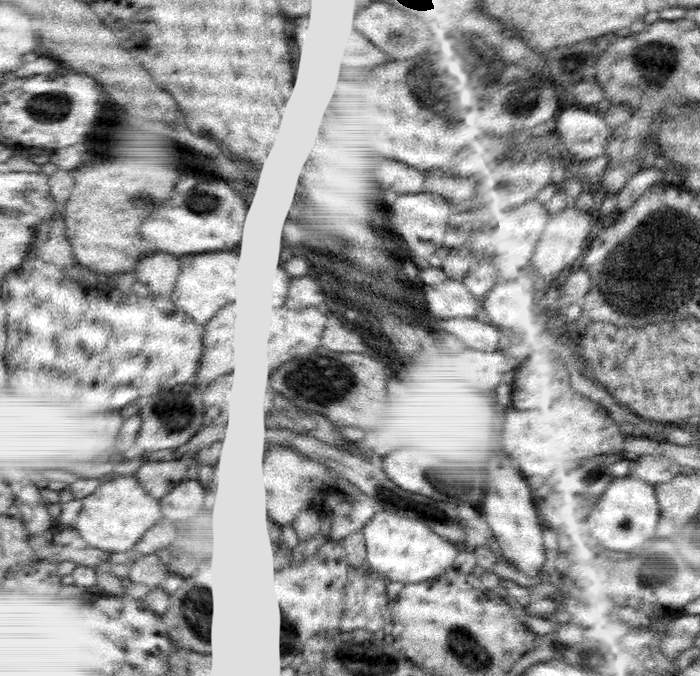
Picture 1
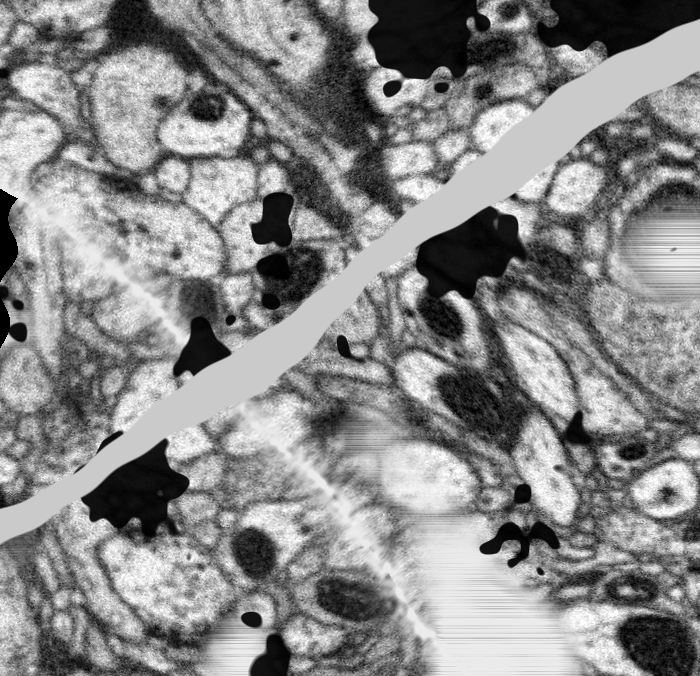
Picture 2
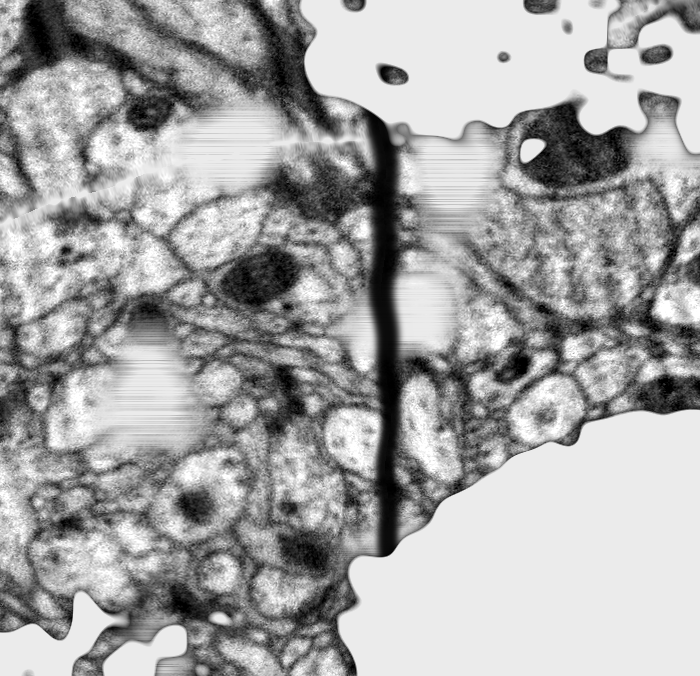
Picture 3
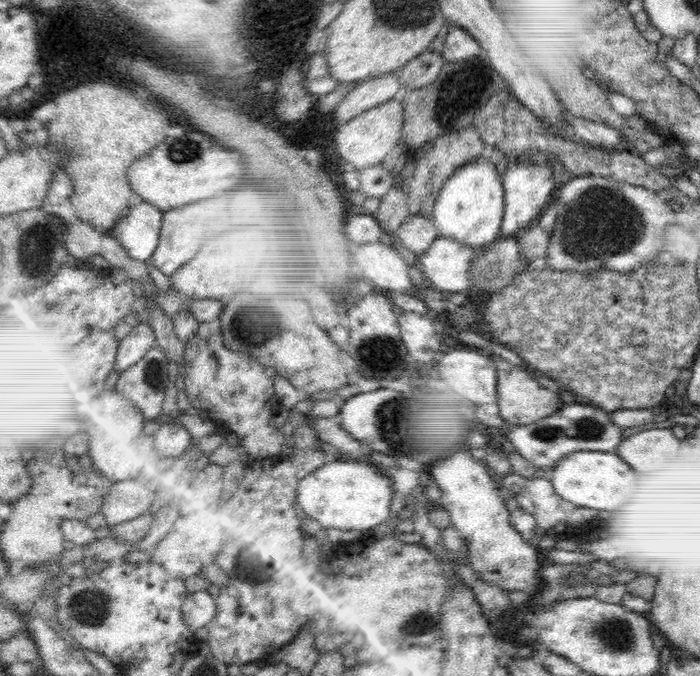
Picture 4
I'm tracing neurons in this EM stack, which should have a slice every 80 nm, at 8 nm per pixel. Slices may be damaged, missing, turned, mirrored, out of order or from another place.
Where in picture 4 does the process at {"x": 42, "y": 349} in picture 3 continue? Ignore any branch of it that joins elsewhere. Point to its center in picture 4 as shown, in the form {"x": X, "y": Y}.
{"x": 91, "y": 360}

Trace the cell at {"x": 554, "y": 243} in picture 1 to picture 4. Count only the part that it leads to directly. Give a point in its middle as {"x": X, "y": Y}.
{"x": 525, "y": 192}

